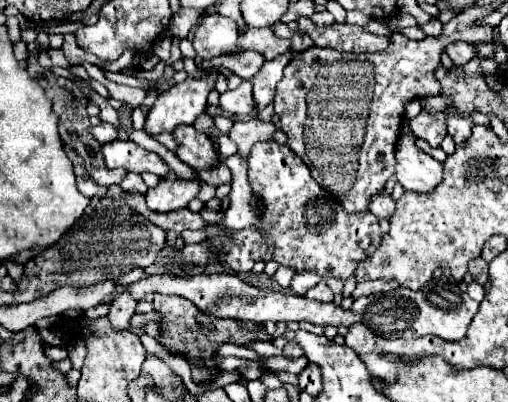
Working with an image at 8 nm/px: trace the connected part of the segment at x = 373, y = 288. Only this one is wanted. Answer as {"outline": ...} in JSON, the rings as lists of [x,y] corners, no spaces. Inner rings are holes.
{"outline":[[[370,280],[370,282],[358,282],[356,290],[352,292],[352,298],[360,298],[364,294],[378,294],[378,292],[388,292],[392,288],[398,288],[394,282],[386,282],[386,280]]]}

